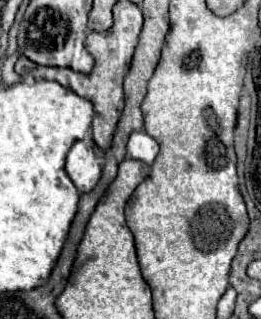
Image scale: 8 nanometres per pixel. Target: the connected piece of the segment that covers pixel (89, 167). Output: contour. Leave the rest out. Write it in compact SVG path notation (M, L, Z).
M82 140L76 142L66 156L66 172L80 192L90 192L102 174L102 162Z

